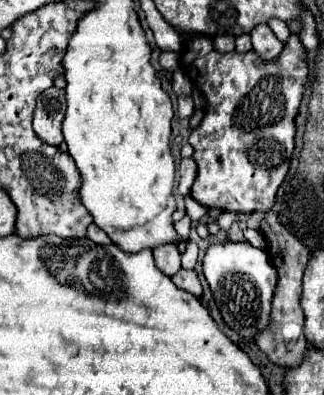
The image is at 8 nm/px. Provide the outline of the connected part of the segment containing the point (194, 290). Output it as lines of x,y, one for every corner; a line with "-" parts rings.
180,269
174,277
172,277
174,285
192,293
192,295
202,295
202,285
200,285
200,279
198,279
198,273
194,269

